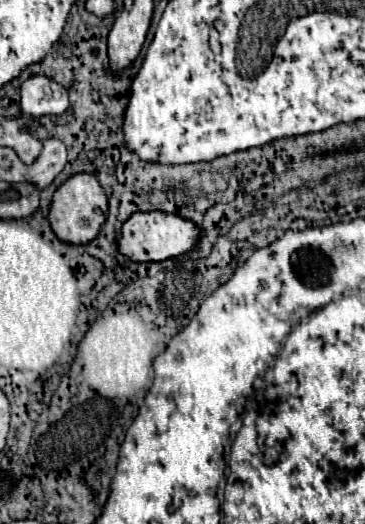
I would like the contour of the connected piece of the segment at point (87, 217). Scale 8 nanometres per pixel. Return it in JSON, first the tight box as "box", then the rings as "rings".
{"box":[47,174,107,244],"rings":[[[75,174],[55,190],[47,218],[51,230],[61,242],[87,244],[93,240],[93,236],[97,236],[101,224],[105,222],[105,212],[107,212],[107,196],[105,192],[101,192],[97,178],[93,174]]]}

